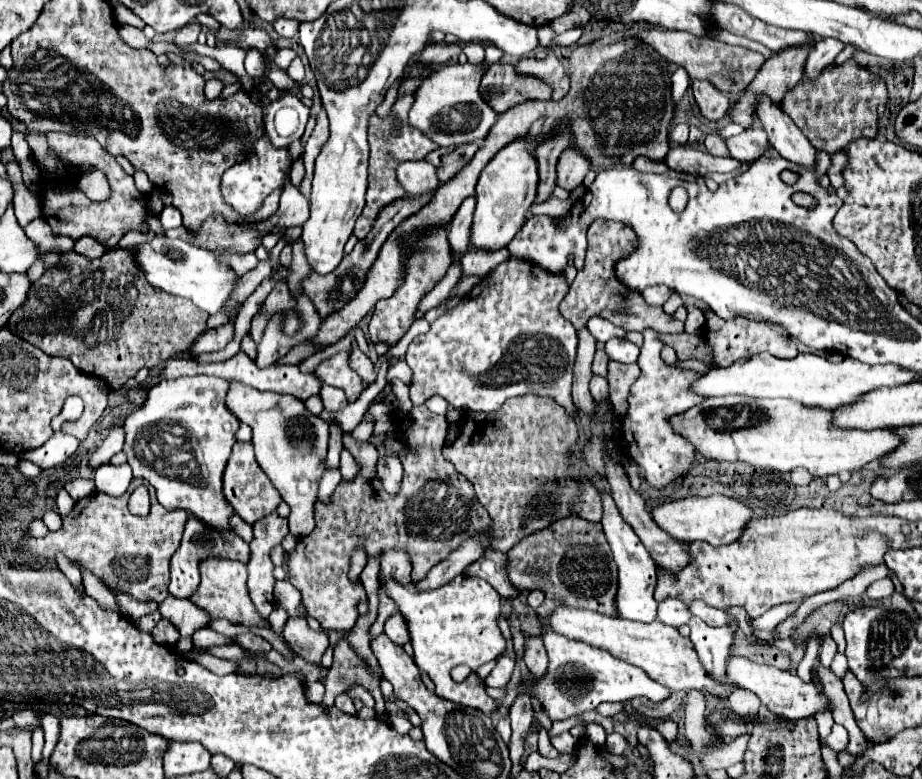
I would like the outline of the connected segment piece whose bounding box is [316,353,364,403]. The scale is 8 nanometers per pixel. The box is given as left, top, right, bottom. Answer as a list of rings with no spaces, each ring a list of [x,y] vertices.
[[[338,353],[336,357],[322,361],[316,367],[316,373],[320,373],[320,379],[326,385],[334,385],[334,387],[344,389],[350,403],[356,401],[364,389],[362,379],[348,367],[348,353]]]

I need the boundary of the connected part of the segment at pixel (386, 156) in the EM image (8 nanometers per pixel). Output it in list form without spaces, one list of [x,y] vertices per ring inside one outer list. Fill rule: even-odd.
[[[402,95],[398,97],[398,101],[394,103],[394,109],[390,113],[388,119],[380,119],[378,115],[372,117],[370,121],[370,131],[368,131],[368,141],[370,141],[370,167],[368,167],[368,193],[366,193],[366,205],[364,205],[364,211],[362,215],[358,217],[356,221],[356,233],[358,235],[364,235],[366,231],[370,231],[374,219],[376,219],[376,213],[380,211],[380,207],[384,203],[388,203],[388,185],[386,181],[392,181],[392,199],[396,197],[402,197],[404,195],[404,189],[400,187],[400,183],[396,181],[396,165],[402,163],[402,161],[422,161],[426,157],[426,153],[434,151],[436,145],[432,145],[432,141],[428,141],[428,137],[424,137],[420,131],[416,129],[408,129],[408,123],[406,123],[406,115],[408,115],[408,109],[412,105],[412,95]],[[392,115],[400,117],[402,119],[402,129],[400,129],[400,135],[398,137],[390,137],[390,129],[392,129]]]

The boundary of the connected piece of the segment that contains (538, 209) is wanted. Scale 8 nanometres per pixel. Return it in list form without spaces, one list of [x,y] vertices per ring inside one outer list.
[[[550,197],[548,201],[544,201],[544,203],[540,203],[540,205],[532,205],[532,207],[528,209],[527,219],[532,215],[550,215],[550,217],[554,218],[562,217],[564,213],[570,211],[570,207],[572,207],[572,203],[570,203],[568,199],[566,199],[566,201],[560,201],[560,199]]]

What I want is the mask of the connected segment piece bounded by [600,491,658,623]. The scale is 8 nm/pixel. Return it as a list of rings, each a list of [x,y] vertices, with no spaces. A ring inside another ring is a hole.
[[[600,491],[600,495],[602,495],[602,509],[604,509],[604,515],[602,515],[600,523],[604,527],[608,543],[612,547],[614,561],[618,563],[618,593],[616,593],[616,599],[614,599],[616,613],[622,619],[644,621],[644,623],[654,621],[656,619],[656,607],[658,607],[658,603],[652,597],[654,585],[656,585],[656,563],[652,563],[652,557],[650,557],[648,549],[644,549],[636,531],[616,511],[614,499],[606,491]]]

